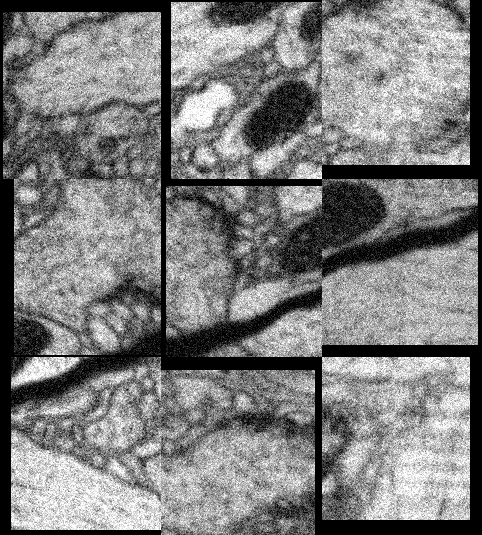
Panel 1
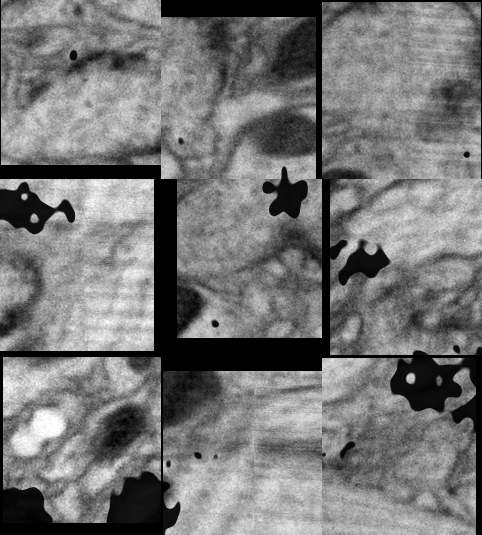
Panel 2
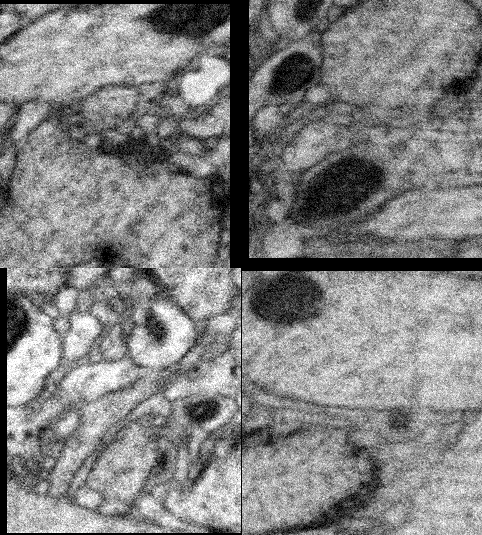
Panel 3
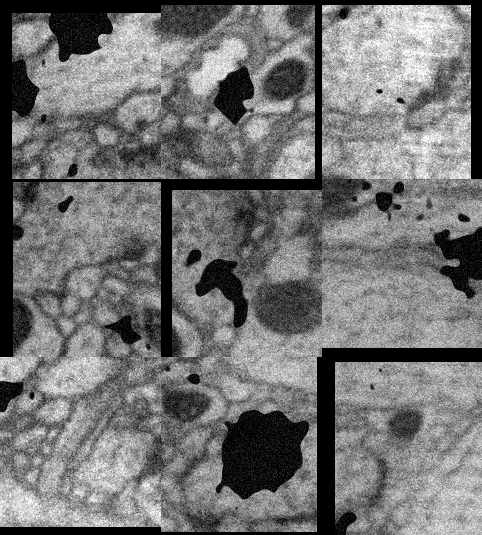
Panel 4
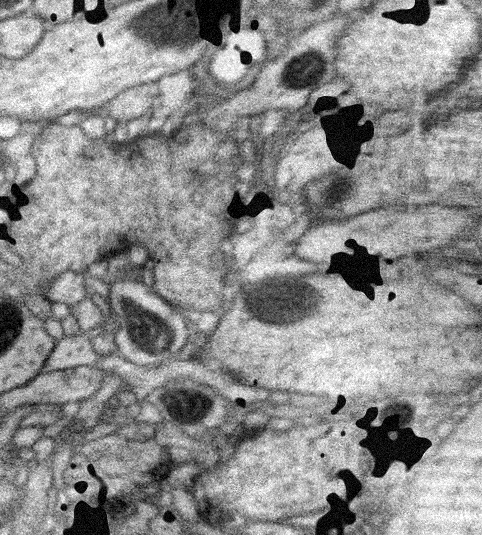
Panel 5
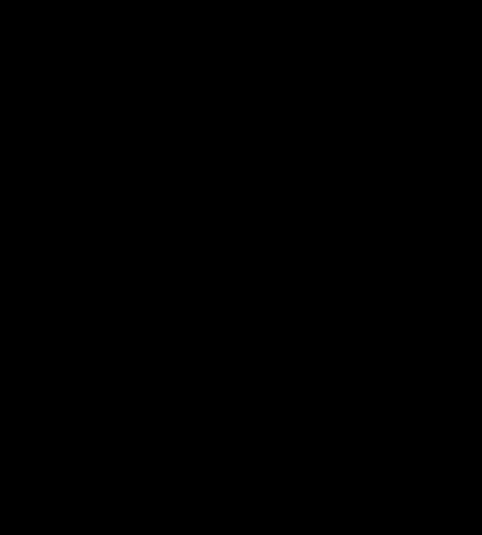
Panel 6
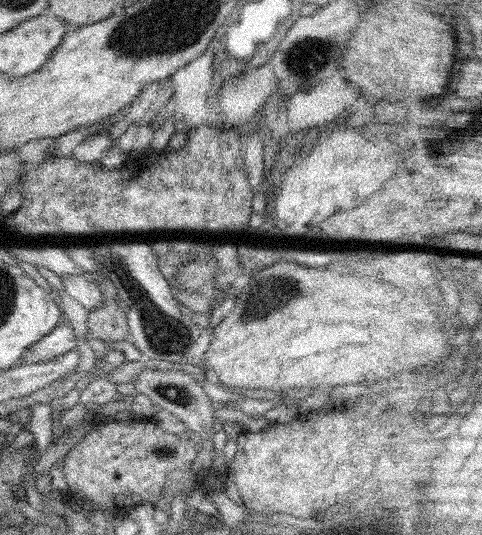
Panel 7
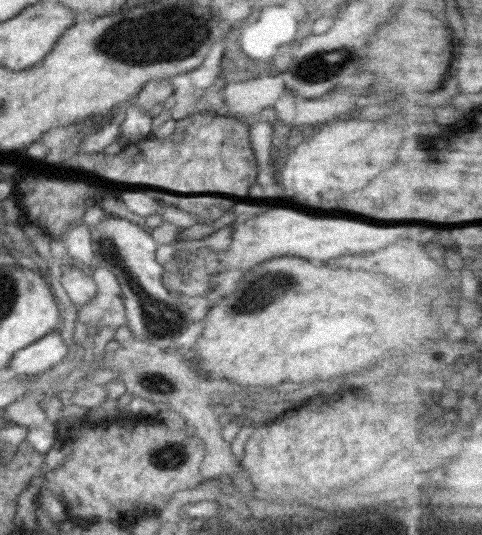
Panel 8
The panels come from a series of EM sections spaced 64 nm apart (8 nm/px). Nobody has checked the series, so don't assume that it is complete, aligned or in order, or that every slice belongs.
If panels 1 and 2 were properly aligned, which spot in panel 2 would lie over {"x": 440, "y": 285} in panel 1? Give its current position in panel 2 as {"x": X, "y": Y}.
{"x": 293, "y": 515}

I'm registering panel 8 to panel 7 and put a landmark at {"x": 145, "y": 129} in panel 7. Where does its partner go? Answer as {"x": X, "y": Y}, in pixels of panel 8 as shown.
{"x": 142, "y": 119}

